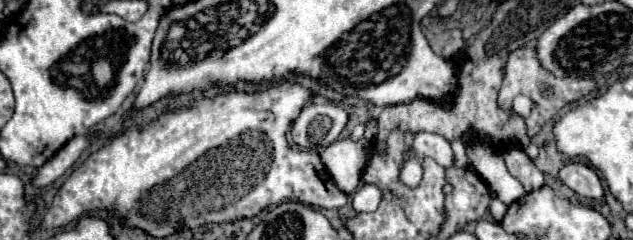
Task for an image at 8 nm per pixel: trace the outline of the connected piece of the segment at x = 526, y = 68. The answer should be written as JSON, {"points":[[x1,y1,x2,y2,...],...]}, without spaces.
{"points":[[518,48,508,56,508,62,504,66,504,82,498,94,498,106,502,110,510,110,512,112,512,100,518,94,528,96,534,102,534,108,530,112,530,116,524,120,526,122,526,130,528,136,534,136,540,132,540,128,568,102,580,100,582,96,590,94,596,90,596,84,590,78,556,78,554,74,550,74,548,70,544,70,536,58,536,50,534,48]]}

